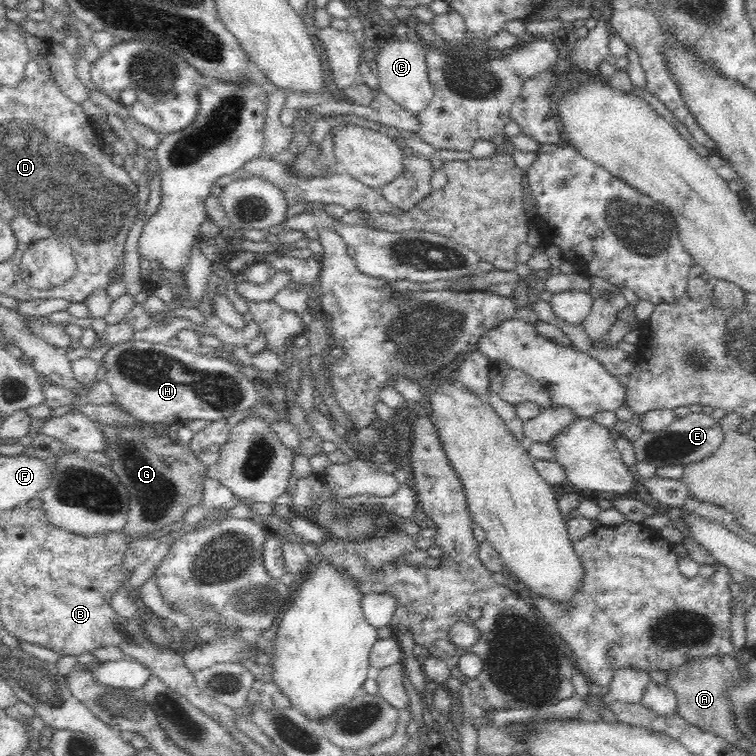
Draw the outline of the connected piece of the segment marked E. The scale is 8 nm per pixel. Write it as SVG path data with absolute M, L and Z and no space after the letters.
M703 411L691 412L688 415L677 418L670 426L659 432L642 432L640 438L633 442L633 451L638 462L648 462L652 466L663 467L666 465L680 464L686 466L692 462L700 462L708 458L724 440L724 434L720 423Z

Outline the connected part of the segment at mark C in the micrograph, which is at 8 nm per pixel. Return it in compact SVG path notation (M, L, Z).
M408 38L404 41L387 42L375 57L379 89L396 105L415 115L424 111L433 98L425 59L427 49L420 40L412 42Z

